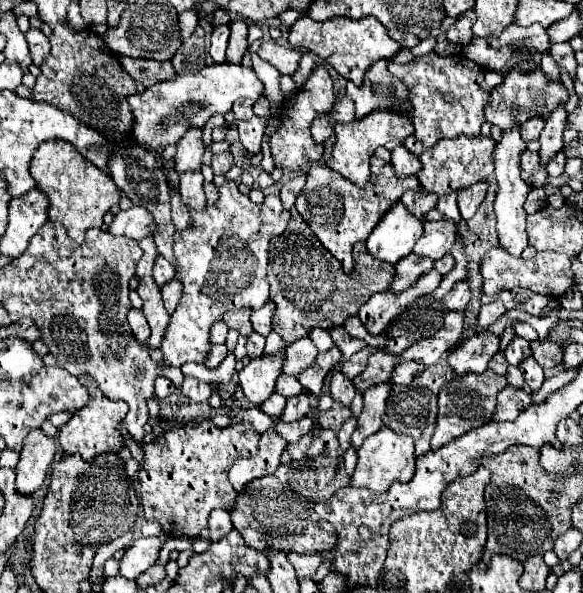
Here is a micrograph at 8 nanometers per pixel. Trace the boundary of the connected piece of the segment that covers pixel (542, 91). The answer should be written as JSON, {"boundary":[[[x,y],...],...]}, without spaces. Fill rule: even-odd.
{"boundary":[[[511,69],[503,83],[497,85],[491,91],[491,97],[485,105],[485,121],[491,125],[497,125],[499,129],[513,127],[513,121],[519,123],[527,121],[531,115],[539,115],[547,119],[551,115],[551,109],[555,109],[559,103],[567,101],[567,89],[563,83],[549,83],[541,69],[535,69],[533,73],[519,73],[519,69]]]}

